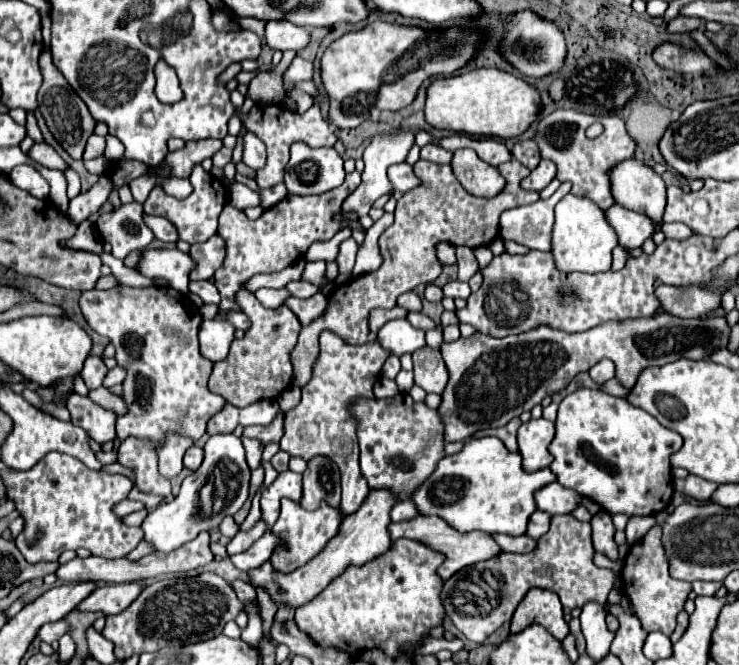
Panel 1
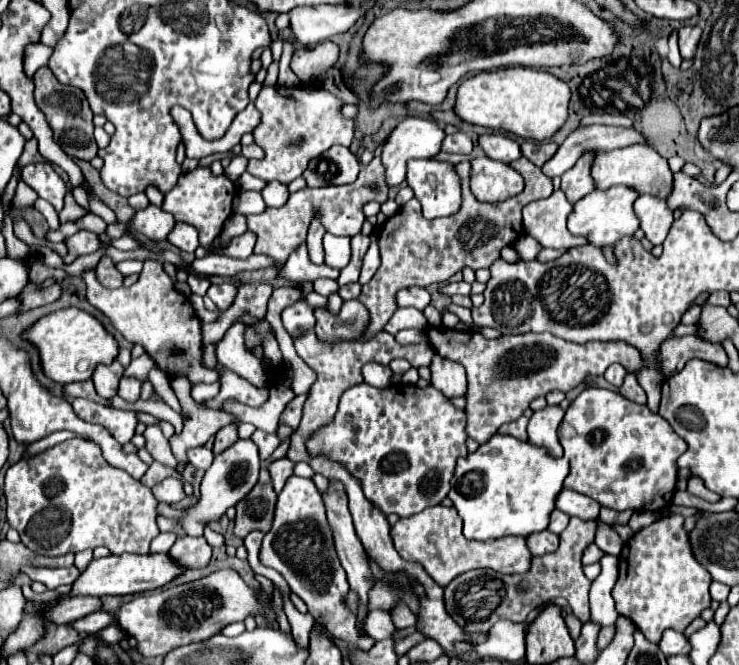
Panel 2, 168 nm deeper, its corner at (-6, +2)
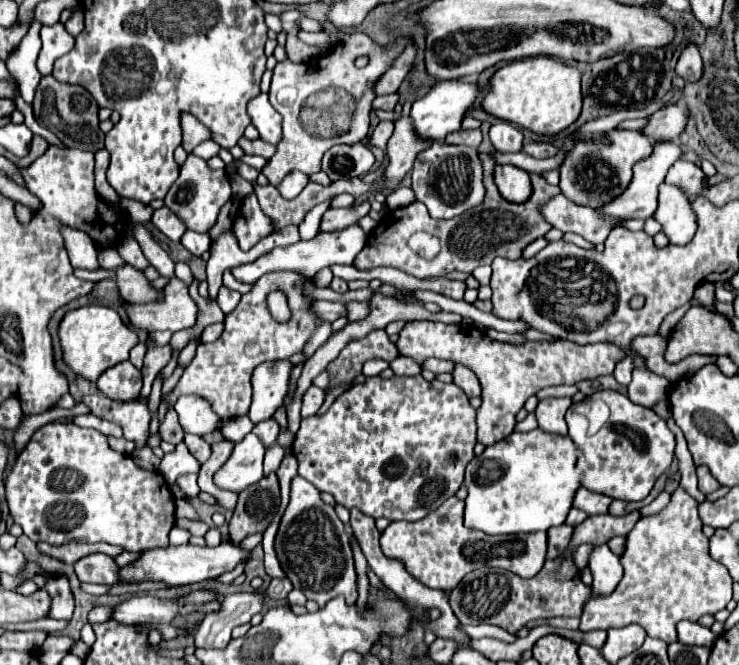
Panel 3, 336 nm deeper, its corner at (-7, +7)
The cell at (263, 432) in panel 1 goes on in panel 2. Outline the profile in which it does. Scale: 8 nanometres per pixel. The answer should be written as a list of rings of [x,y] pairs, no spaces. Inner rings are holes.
[[[296,395],[288,407],[284,409],[284,415],[280,415],[280,425],[290,425],[292,429],[298,427],[300,417],[302,417],[302,403],[304,403],[306,395]]]

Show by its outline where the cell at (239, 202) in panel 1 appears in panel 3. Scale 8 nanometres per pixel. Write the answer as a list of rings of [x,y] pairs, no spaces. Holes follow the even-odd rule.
[[[295,170],[295,172],[287,174],[285,180],[283,180],[277,188],[279,188],[281,196],[285,196],[285,198],[295,198],[295,196],[305,188],[307,182],[309,182],[307,176],[305,176],[303,172],[297,172],[297,170]]]

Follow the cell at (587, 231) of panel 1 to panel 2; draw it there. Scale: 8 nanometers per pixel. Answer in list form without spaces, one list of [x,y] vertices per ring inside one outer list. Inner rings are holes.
[[[610,187],[608,191],[592,191],[584,199],[574,203],[572,213],[568,215],[568,231],[572,235],[584,237],[590,245],[606,249],[614,247],[622,237],[634,235],[638,229],[638,219],[632,211],[632,203],[638,197],[638,193],[630,187]]]

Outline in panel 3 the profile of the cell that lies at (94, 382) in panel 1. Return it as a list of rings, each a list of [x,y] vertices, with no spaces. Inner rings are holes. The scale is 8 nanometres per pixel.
[[[129,360],[105,370],[97,380],[97,388],[115,402],[137,400],[141,386],[141,372]]]

